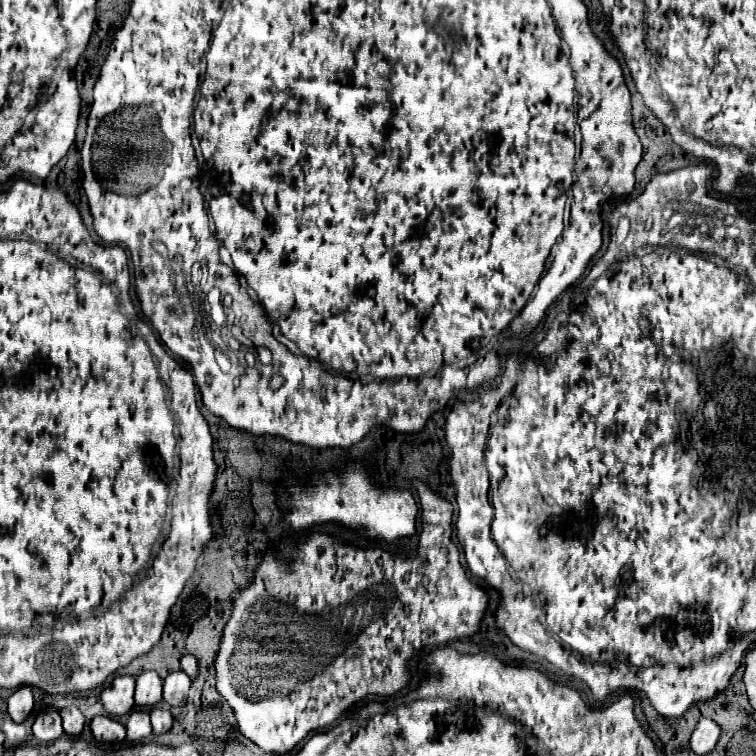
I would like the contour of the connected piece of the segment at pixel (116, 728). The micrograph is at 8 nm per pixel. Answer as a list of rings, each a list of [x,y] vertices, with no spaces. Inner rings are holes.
[[[96,716],[90,724],[98,742],[122,742],[126,738],[124,724],[110,720],[108,716]]]

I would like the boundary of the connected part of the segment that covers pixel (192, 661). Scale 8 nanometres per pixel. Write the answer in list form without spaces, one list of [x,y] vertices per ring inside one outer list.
[[[190,654],[182,656],[180,666],[182,666],[182,670],[184,670],[190,678],[194,678],[194,676],[196,676],[196,672],[198,672],[198,662],[196,662],[196,658],[194,658],[194,656],[190,656]]]

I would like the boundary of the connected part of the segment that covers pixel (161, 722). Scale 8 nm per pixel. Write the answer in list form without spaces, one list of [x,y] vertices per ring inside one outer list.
[[[154,708],[150,712],[150,720],[152,720],[154,734],[166,734],[172,726],[172,714],[168,710],[162,710],[162,708]]]

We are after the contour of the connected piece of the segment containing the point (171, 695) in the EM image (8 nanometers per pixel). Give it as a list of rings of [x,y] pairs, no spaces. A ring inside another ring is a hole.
[[[172,672],[168,674],[164,680],[162,680],[162,700],[168,704],[168,706],[180,706],[186,702],[186,696],[188,696],[188,690],[190,690],[190,684],[192,680],[182,672]]]

